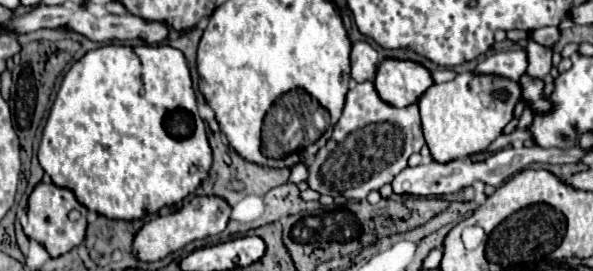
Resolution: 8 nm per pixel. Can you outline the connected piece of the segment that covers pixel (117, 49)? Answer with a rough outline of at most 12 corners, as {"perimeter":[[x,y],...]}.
{"perimeter":[[108,44],[62,80],[38,160],[112,220],[212,164],[184,54]]}

